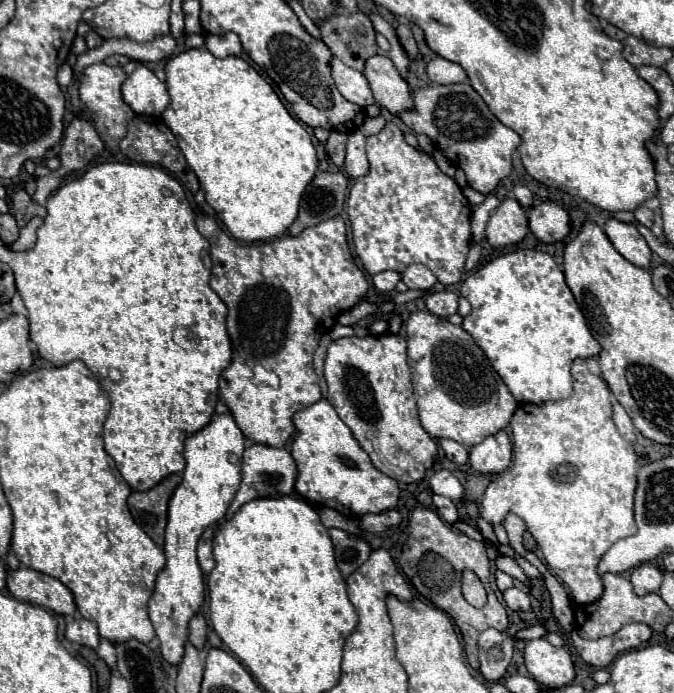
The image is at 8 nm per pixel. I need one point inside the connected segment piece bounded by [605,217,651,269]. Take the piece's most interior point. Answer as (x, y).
(626, 239)

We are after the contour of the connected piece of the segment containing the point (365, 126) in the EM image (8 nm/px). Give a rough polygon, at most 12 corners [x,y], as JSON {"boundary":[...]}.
{"boundary":[[367,117],[359,130],[369,137],[379,133],[386,120]]}

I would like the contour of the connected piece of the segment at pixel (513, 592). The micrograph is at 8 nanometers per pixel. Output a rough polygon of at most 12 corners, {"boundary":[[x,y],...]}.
{"boundary":[[517,587],[503,593],[513,611],[529,611],[529,595]]}

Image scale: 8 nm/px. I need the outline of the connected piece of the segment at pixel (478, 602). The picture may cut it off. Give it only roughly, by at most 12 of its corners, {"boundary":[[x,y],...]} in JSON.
{"boundary":[[471,571],[463,575],[463,597],[473,607],[485,605],[485,589]]}

